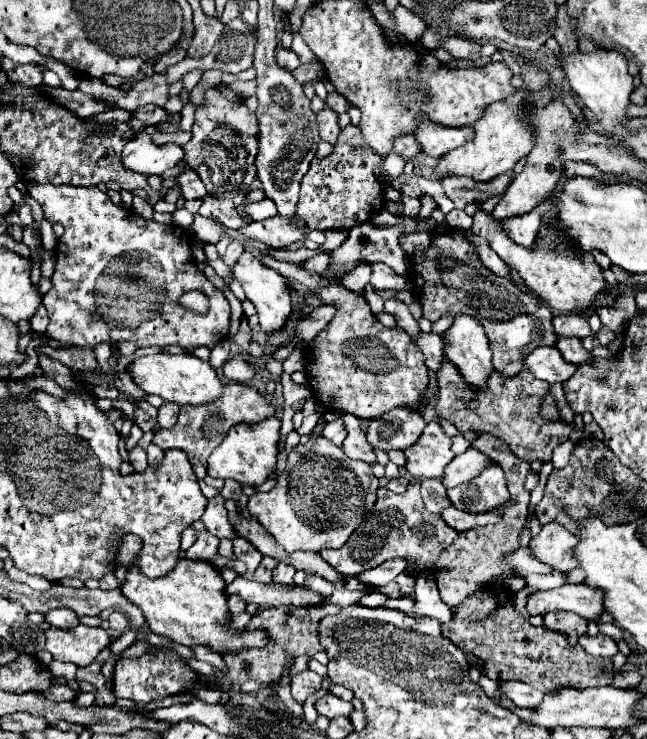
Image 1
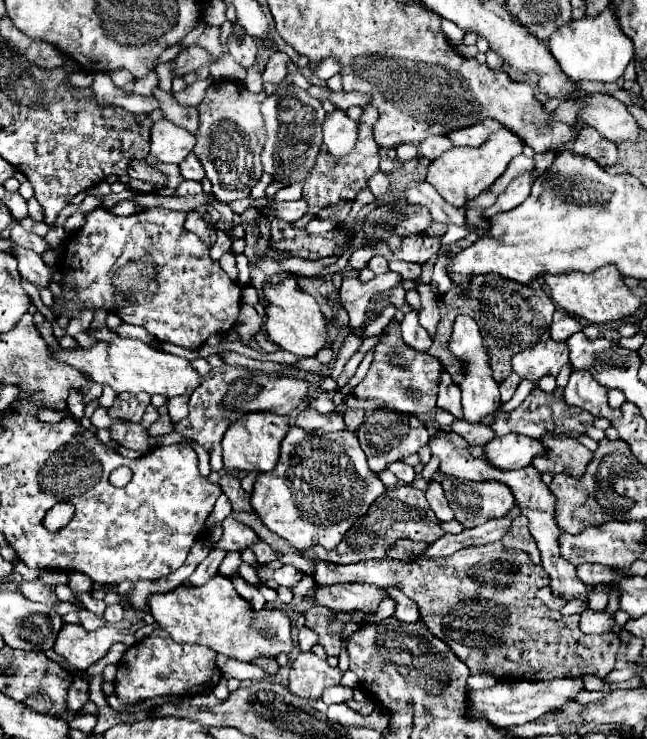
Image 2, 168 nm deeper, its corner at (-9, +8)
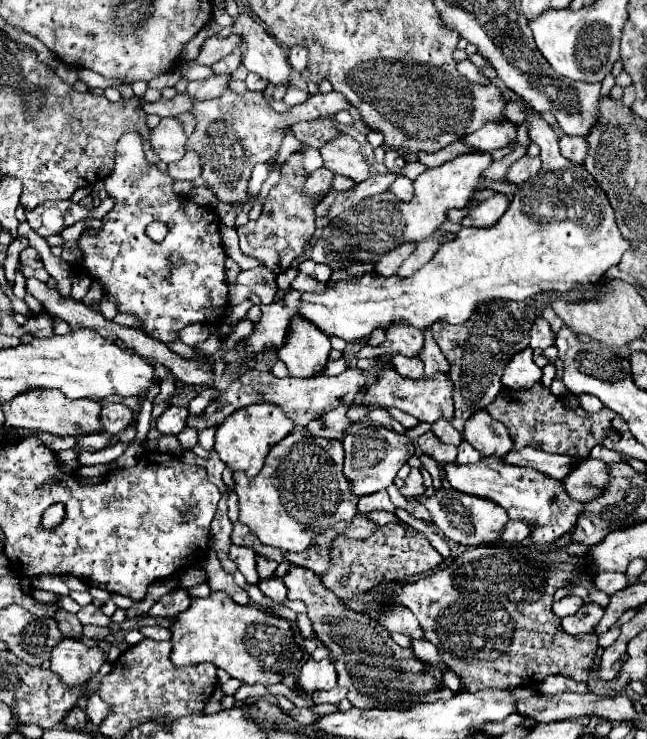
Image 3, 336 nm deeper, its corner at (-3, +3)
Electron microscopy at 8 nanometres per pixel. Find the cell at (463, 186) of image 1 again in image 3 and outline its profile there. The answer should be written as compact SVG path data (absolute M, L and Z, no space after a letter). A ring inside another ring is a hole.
M524 155L522 159L518 159L518 161L510 167L510 171L508 171L508 175L506 175L506 181L520 185L520 183L528 181L538 169L540 169L540 157L528 157L528 155Z

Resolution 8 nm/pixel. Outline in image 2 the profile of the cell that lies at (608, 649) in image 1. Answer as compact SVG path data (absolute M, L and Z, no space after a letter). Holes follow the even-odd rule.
M586 610L580 614L580 630L584 634L602 634L602 632L610 632L614 626L614 616L604 612L596 612L596 610Z

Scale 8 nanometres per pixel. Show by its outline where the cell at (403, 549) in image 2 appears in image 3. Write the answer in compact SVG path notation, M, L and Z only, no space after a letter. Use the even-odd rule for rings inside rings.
M384 525L380 533L364 541L348 541L348 537L340 535L332 541L332 567L320 575L324 585L334 591L340 599L348 599L358 593L366 593L376 589L380 583L392 581L414 581L416 575L432 571L436 565L442 563L442 555L430 545L428 539L414 537L400 525ZM352 573L350 581L344 585L340 583L342 575Z

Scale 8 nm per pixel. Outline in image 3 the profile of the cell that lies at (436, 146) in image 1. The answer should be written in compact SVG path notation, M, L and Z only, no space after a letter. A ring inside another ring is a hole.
M492 123L484 125L484 129L478 129L476 133L470 133L462 139L468 147L478 151L494 151L500 147L508 147L516 141L516 125L512 123Z

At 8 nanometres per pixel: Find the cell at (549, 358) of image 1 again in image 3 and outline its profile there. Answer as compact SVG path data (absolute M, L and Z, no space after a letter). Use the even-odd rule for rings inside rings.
M524 349L512 357L512 361L504 367L502 385L516 391L528 391L532 385L540 383L542 369L534 363L532 349Z

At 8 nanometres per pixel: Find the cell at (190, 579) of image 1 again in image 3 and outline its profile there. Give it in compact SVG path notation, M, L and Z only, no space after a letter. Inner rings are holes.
M212 591L204 599L196 597L186 611L174 617L170 633L170 659L176 667L210 661L222 667L230 677L248 685L280 683L284 675L296 675L300 665L308 659L306 651L296 645L292 625L286 619L252 605L242 607L224 591Z

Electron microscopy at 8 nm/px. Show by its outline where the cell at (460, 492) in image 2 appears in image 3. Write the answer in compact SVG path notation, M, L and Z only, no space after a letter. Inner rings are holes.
M442 487L442 489L434 491L432 497L422 497L420 503L430 511L432 521L444 533L444 537L454 543L460 543L460 545L476 547L476 545L482 545L488 541L496 541L496 539L500 539L500 533L508 523L508 515L494 501L488 501L484 497L470 497L456 489Z

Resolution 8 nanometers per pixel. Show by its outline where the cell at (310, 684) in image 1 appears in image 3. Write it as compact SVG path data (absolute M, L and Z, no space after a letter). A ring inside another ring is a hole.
M308 659L302 667L300 667L300 675L298 675L298 691L302 695L312 695L318 689L332 689L336 687L336 669L328 659L322 661L314 661Z

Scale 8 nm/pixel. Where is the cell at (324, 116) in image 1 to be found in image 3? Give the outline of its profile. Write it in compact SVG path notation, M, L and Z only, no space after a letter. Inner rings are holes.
M340 133L336 139L328 141L322 149L324 167L336 175L352 177L356 183L368 179L370 167L362 155L360 143L346 133Z

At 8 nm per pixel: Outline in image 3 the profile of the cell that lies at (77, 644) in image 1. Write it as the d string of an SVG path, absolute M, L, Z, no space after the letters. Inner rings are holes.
M62 639L60 645L52 649L52 671L58 673L66 685L86 683L106 661L106 653L100 645L88 647L78 639Z

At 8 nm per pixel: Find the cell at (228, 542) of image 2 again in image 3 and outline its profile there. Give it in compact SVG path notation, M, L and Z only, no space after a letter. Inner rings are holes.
M230 545L230 559L238 563L238 569L244 573L248 583L256 585L258 583L258 573L256 573L256 553L250 547L240 547L240 545Z

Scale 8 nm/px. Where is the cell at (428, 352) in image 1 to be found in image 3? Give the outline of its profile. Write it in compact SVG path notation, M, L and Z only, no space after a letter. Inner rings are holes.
M438 419L434 425L432 425L432 433L442 439L444 443L452 443L452 445L460 445L462 443L462 435L452 429L452 425L446 421L446 419Z

